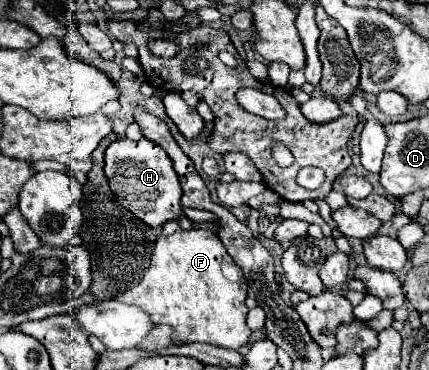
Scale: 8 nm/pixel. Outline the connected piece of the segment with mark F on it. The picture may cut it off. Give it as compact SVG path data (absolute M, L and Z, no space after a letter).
M178 229L172 235L160 235L154 247L152 263L150 269L144 273L138 285L120 291L114 299L136 305L142 311L150 315L150 321L154 325L170 325L174 329L172 333L172 343L174 345L184 345L184 343L208 343L216 347L226 347L226 349L240 349L248 345L252 331L248 329L246 317L248 307L246 307L246 279L242 269L234 263L234 259L228 255L224 249L222 241L218 235L206 229Z

